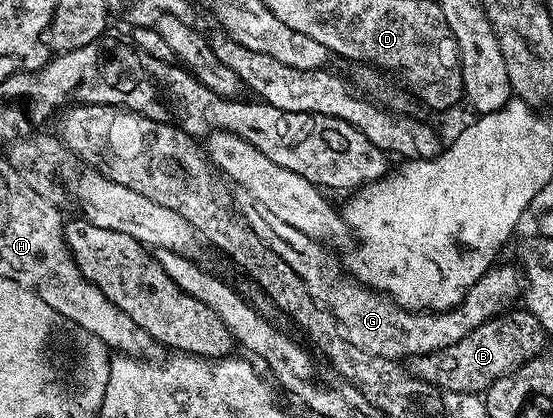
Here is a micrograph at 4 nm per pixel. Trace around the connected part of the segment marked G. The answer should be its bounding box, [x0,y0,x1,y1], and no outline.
[268,231,524,363]

